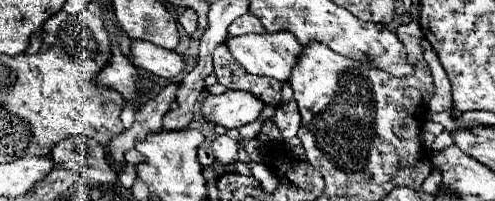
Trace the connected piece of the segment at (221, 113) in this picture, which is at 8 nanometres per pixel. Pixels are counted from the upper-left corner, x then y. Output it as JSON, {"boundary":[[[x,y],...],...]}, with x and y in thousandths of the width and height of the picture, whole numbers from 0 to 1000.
{"boundary":[[[457,453],[448,473],[420,473],[408,502],[408,572],[416,602],[444,612],[461,642],[509,612],[533,552],[529,502],[497,453]]]}

